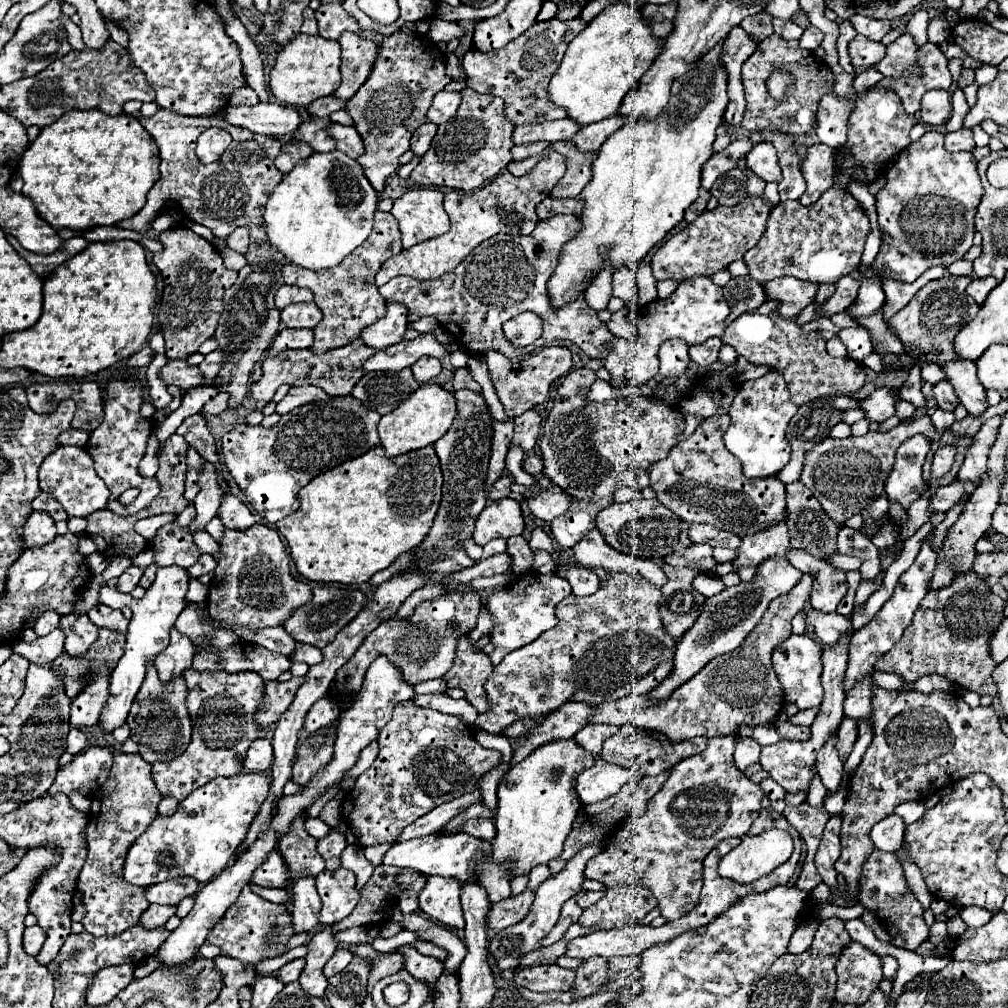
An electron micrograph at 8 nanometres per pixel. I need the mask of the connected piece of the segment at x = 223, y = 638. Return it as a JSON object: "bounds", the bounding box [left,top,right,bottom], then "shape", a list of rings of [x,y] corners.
{"bounds":[174,604,240,670],"shape":[[[188,604],[178,616],[174,628],[186,634],[198,648],[194,654],[196,670],[224,670],[220,654],[240,642],[240,636],[234,630],[214,628],[214,620],[204,614],[204,604]]]}

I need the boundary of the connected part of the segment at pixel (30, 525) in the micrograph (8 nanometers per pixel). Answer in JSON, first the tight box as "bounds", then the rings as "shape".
{"bounds":[22,510,56,546],"shape":[[[34,510],[26,522],[24,522],[24,534],[22,534],[22,542],[24,546],[42,546],[48,544],[50,540],[54,540],[56,536],[56,526],[54,520],[46,514],[46,512],[38,512]]]}

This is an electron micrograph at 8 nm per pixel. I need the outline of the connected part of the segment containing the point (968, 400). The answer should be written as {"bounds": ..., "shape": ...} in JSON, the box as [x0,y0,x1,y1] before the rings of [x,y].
{"bounds":[940,358,988,416],"shape":[[[954,358],[954,360],[942,362],[940,368],[946,374],[948,382],[952,384],[956,396],[960,398],[960,402],[968,410],[968,414],[978,416],[978,414],[982,414],[988,408],[988,404],[986,404],[986,390],[982,388],[982,384],[976,378],[976,364],[974,364],[974,360]]]}

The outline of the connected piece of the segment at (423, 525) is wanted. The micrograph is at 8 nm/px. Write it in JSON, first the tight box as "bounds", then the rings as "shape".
{"bounds":[276,446,442,584],"shape":[[[374,446],[366,454],[346,460],[310,480],[310,484],[298,492],[300,508],[292,516],[276,522],[276,528],[286,538],[296,570],[304,578],[314,582],[362,584],[390,566],[402,552],[408,552],[422,542],[438,512],[442,496],[440,488],[442,472],[434,446],[418,448],[396,458],[386,458],[384,448]]]}

